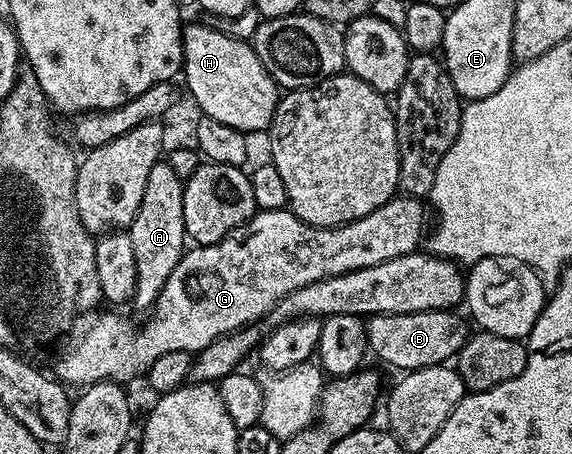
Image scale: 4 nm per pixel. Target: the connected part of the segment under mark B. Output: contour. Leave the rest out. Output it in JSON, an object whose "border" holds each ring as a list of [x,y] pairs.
{"border":[[[452,310],[424,311],[423,313],[403,313],[402,315],[371,315],[368,316],[365,332],[369,342],[368,350],[373,351],[389,367],[398,367],[398,372],[414,371],[440,363],[448,364],[460,351],[465,340],[469,338],[470,328],[465,328],[463,320]]]}

